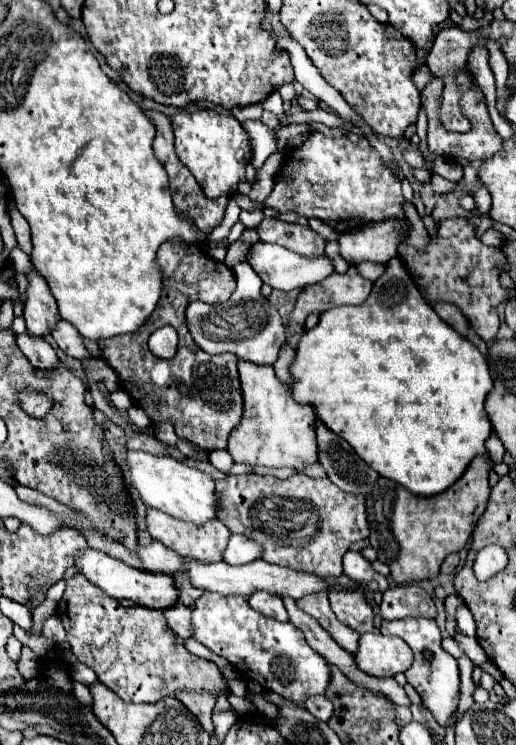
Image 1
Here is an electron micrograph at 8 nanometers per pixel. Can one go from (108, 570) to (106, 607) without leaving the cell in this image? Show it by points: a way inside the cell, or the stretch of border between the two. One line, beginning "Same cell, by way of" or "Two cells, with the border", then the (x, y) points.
Two cells, with the border (80, 573), (84, 574), (94, 585), (99, 586), (111, 598), (116, 598), (119, 601)

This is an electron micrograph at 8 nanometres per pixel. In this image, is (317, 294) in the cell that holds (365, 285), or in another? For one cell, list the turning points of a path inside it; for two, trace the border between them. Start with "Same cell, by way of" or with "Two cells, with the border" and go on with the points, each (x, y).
Same cell, by way of (366, 289)

